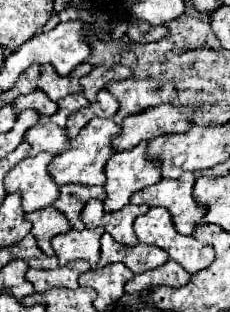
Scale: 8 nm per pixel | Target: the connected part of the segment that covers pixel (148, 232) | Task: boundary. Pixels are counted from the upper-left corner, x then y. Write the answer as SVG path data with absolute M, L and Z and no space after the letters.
M152 207L134 223L140 243L162 247L170 259L178 261L190 275L208 267L214 259L214 249L192 235L182 235L172 223L172 215L164 207Z

